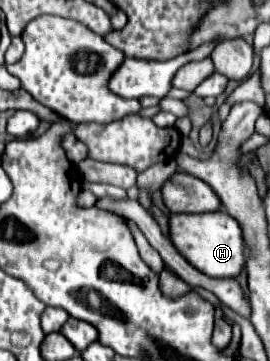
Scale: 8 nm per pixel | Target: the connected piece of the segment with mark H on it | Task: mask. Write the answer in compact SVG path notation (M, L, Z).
M223 209L219 213L195 213L195 215L171 213L169 237L173 245L179 249L179 253L183 253L183 257L187 257L191 265L195 265L209 277L235 279L245 269L245 257L243 257L245 243L239 223L233 217L227 217Z

